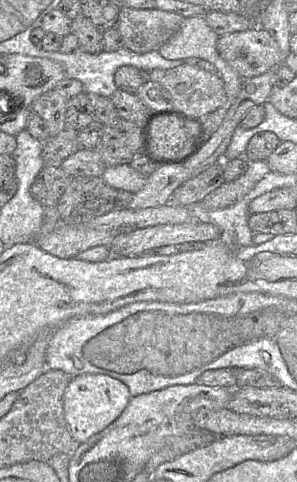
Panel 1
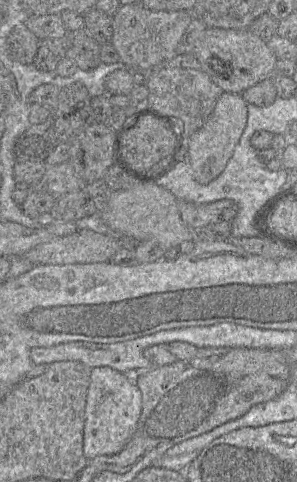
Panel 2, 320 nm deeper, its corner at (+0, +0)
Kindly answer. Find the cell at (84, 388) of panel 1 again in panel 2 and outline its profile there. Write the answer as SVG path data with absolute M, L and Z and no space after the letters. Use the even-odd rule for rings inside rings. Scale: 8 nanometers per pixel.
M109 367L92 368L85 405L83 451L89 461L121 451L133 436L142 411L142 395L124 373Z

